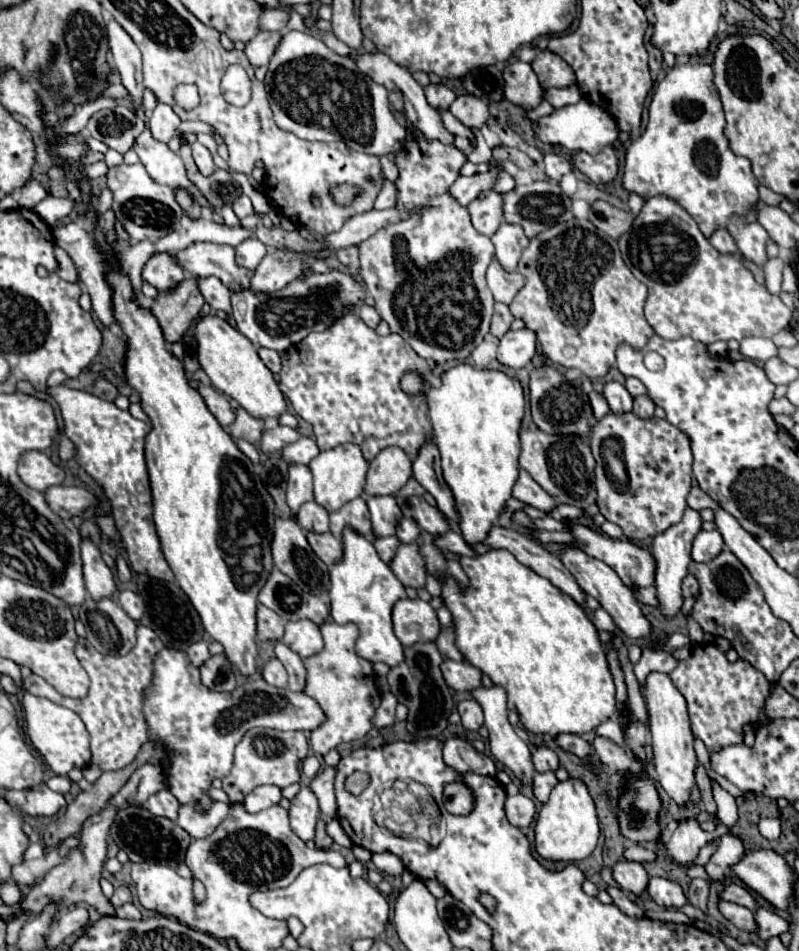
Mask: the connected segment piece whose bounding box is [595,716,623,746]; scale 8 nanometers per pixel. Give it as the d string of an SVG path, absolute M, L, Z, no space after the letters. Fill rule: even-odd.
M613 716L611 720L607 720L605 724L601 724L601 726L595 730L595 734L601 736L601 738L609 738L609 740L613 740L617 746L623 746L623 730L619 728L615 716Z

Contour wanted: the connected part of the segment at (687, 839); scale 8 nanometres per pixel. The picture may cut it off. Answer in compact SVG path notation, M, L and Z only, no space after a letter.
M695 820L681 822L679 828L671 834L671 838L665 840L665 850L667 850L667 860L691 868L697 860L699 850L721 836L730 833L731 828L723 825L719 826L714 832L705 832L699 828Z

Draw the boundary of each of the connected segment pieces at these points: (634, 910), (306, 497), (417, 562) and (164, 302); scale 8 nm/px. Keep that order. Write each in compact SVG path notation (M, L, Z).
M607 888L607 892L611 894L613 904L615 904L623 914L627 914L627 916L631 916L631 918L643 918L643 916L645 916L643 908L639 908L635 902L631 902L619 888Z
M307 466L289 468L289 486L287 486L287 504L291 514L297 516L301 504L313 500L313 476Z
M399 544L399 550L389 564L393 574L405 588L425 588L425 568L421 568L421 556L417 556L417 544Z
M185 280L177 286L177 292L159 294L149 310L157 318L165 342L173 344L181 340L183 332L191 326L203 304L201 296L197 296L197 288L193 288L193 280Z

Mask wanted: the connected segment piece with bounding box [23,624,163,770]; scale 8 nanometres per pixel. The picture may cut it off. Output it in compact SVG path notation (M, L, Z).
M143 624L137 626L137 646L127 656L101 656L87 638L79 638L75 654L91 678L91 688L85 698L73 700L61 696L51 684L47 684L35 674L31 674L23 684L35 696L49 698L51 702L77 712L91 734L91 762L97 764L101 770L117 770L133 762L139 748L149 738L147 720L143 714L143 698L145 690L153 682L153 660L161 652L161 648L163 644L157 634Z

